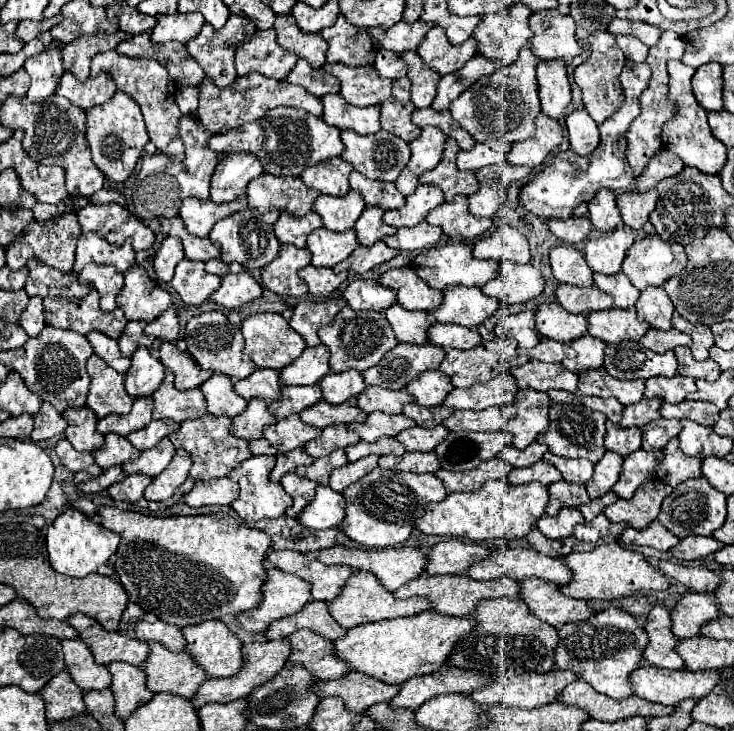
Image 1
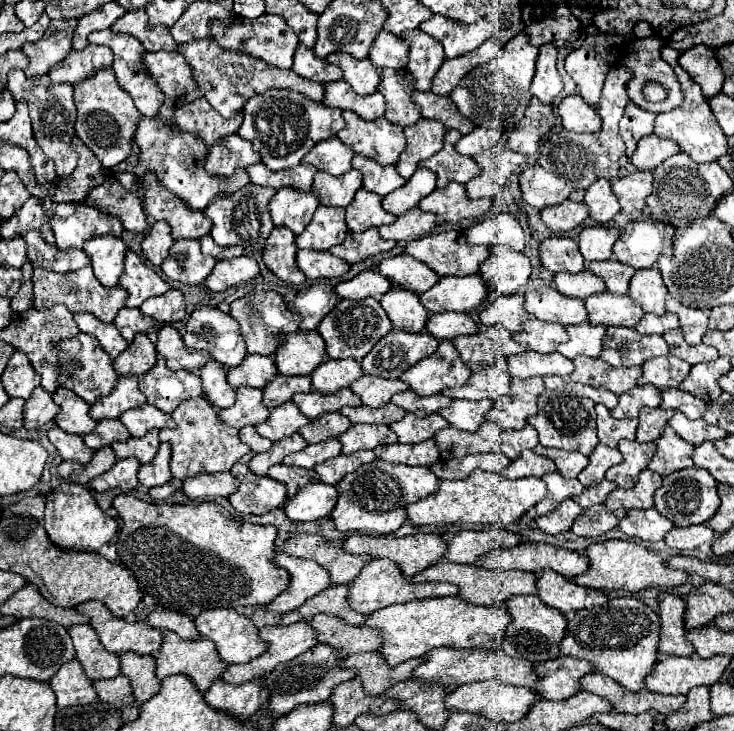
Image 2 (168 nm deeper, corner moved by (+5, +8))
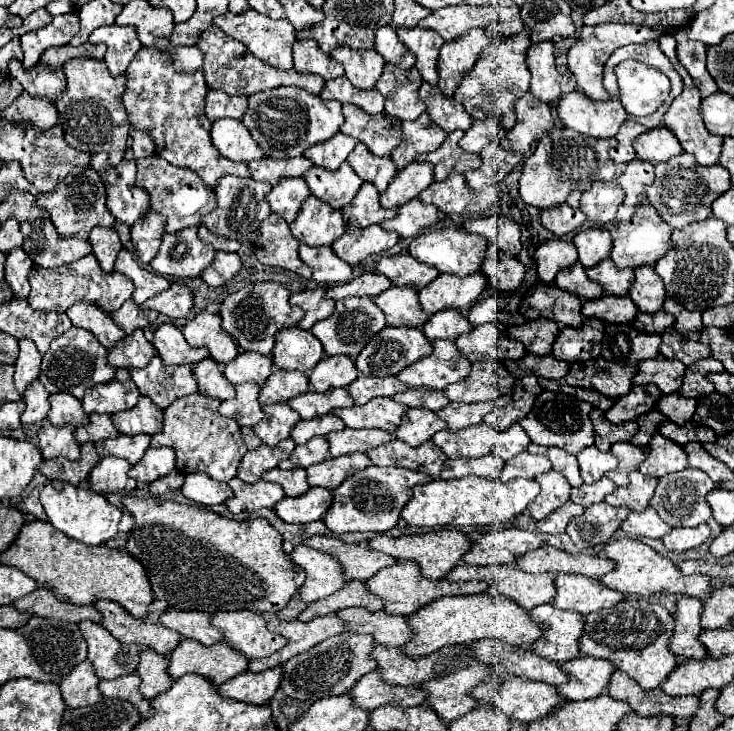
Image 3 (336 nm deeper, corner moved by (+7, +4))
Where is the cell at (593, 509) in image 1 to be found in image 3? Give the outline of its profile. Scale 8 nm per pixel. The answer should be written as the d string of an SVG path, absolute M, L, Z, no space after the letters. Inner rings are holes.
M603 476L601 480L597 480L595 484L583 484L579 488L571 488L571 500L583 508L589 508L595 502L601 502L607 494L611 494L617 486Z

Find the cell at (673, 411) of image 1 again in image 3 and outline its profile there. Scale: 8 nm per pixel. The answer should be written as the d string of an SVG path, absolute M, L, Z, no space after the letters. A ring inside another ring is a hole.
M679 392L675 394L665 394L657 400L655 410L663 412L671 422L675 424L687 424L693 420L693 414L697 410L697 400L695 398L687 398Z

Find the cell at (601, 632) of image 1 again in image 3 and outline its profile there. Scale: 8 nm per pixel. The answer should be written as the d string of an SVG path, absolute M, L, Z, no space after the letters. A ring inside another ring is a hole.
M627 598L615 608L583 616L583 636L579 638L579 652L581 656L609 660L615 670L629 674L645 692L651 692L677 666L677 658L667 648L671 634L673 616L663 606L651 604L643 598Z

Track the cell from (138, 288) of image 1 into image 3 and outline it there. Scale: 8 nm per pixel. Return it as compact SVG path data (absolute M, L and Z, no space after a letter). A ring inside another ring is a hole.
M123 248L123 250L119 252L119 256L117 256L115 270L121 272L121 274L125 274L125 276L135 284L135 290L133 290L133 296L131 296L131 298L133 298L137 304L143 304L143 302L149 300L151 296L161 294L161 292L165 292L165 290L171 286L171 282L169 282L167 278L159 276L157 272L145 270L145 268L133 258L133 254L131 254L129 250L125 250L125 248Z

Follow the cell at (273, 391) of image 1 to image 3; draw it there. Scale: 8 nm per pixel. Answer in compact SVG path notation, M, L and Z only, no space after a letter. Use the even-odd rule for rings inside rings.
M241 352L231 364L225 366L223 374L231 384L255 382L259 386L265 384L273 368L273 360L269 356L259 356L257 352Z

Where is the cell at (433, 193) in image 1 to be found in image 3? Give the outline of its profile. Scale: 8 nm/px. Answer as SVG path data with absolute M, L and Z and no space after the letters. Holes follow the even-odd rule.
M413 162L411 166L405 166L395 180L389 184L389 188L381 194L381 204L383 208L399 208L411 198L417 198L421 190L433 184L433 172L431 164L423 162Z

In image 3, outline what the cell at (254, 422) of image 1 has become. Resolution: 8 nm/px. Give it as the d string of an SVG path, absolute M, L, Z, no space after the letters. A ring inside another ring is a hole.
M247 382L247 384L237 384L235 390L237 390L237 396L221 402L219 414L233 418L239 426L255 426L263 418L261 404L257 402L259 386L253 382Z

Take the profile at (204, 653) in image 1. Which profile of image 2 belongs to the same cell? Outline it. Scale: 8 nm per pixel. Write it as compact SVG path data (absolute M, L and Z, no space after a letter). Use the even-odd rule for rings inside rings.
M205 610L195 618L195 624L203 638L211 638L217 644L219 656L227 664L249 662L265 652L267 644L259 638L253 620L235 610Z

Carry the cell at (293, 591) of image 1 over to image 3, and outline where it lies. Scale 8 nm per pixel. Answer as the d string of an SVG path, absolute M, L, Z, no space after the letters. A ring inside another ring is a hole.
M303 544L295 546L295 550L289 554L291 562L305 570L307 578L305 584L299 588L297 598L305 604L317 602L321 598L327 598L335 590L343 588L345 580L341 574L341 566L335 558L317 552L313 548L307 548Z

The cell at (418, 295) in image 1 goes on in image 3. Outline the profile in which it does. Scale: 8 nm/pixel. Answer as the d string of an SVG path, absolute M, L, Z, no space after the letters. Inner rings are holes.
M397 254L391 258L381 258L377 262L377 270L387 276L395 286L413 286L417 290L425 288L439 276L439 270L421 264L411 254Z

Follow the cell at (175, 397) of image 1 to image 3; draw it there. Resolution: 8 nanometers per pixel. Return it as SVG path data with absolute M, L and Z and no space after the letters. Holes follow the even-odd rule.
M155 356L149 366L131 370L131 378L139 392L151 398L161 410L177 398L197 392L197 380L189 366L163 366L159 356Z

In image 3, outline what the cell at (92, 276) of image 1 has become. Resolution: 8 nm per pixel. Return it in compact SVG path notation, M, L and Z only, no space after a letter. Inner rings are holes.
M93 228L89 234L89 242L93 246L93 256L97 258L103 272L113 272L115 258L123 248L117 232L113 228Z

